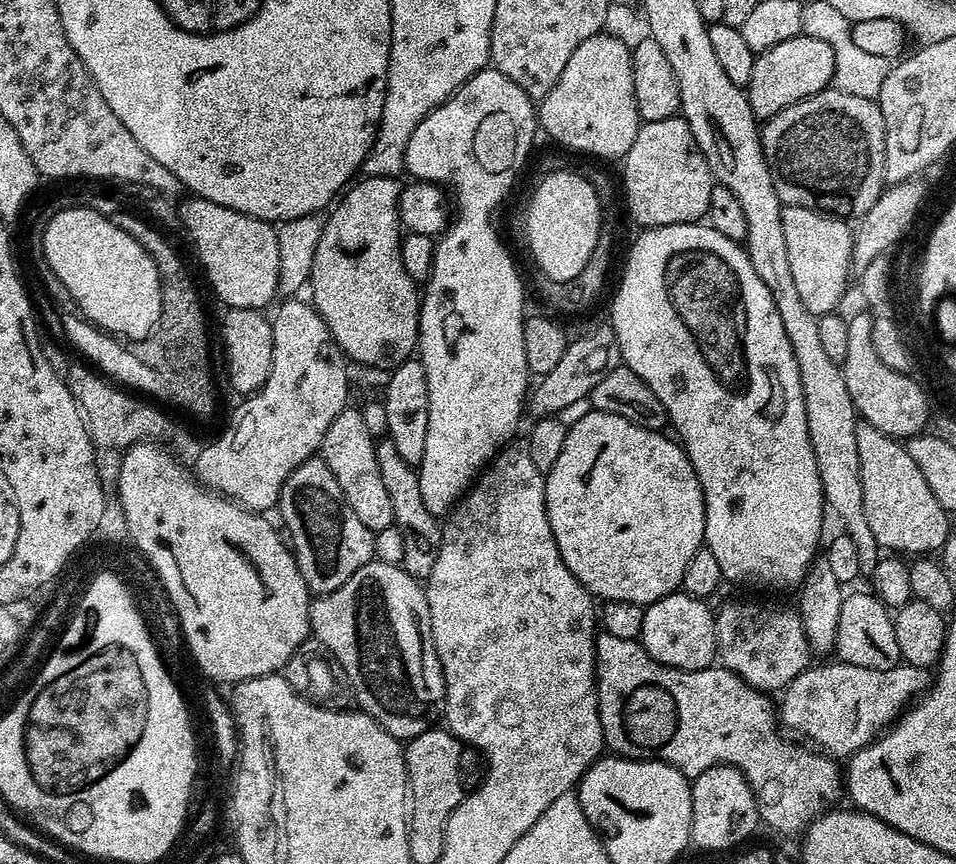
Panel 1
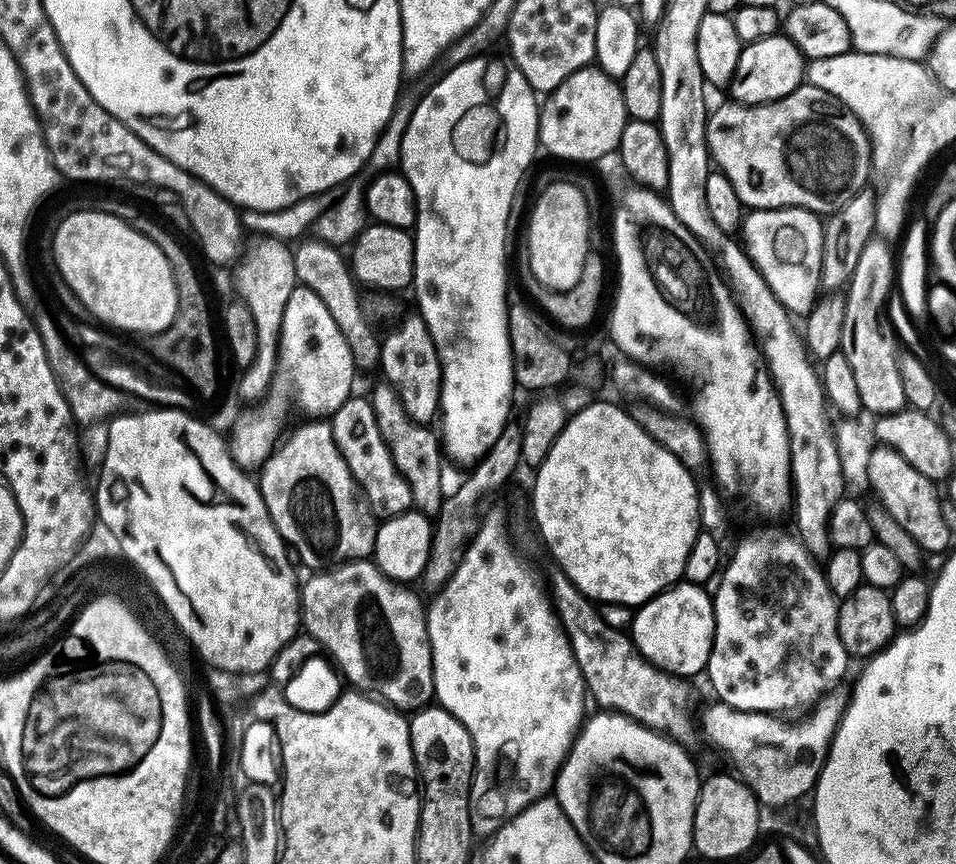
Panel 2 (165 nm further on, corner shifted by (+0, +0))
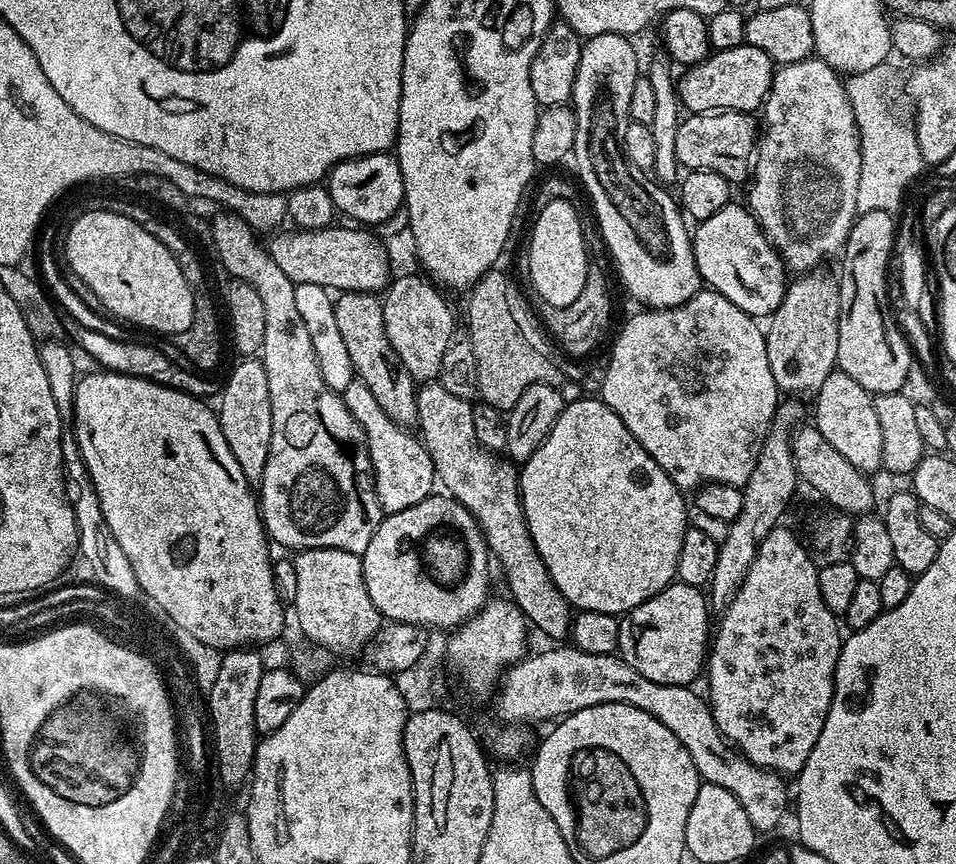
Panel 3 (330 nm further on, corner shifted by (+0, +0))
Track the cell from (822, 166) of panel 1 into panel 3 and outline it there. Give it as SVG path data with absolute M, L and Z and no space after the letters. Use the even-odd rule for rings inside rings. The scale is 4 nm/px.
M734 110L685 115L678 126L678 138L674 138L674 154L681 169L705 168L722 174L730 182L747 181L750 161L758 147L758 124L752 119L749 113Z

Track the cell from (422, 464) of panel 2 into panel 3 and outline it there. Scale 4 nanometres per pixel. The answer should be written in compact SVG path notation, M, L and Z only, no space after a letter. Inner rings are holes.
M342 292L335 297L335 302L334 319L338 322L338 331L350 354L350 366L355 379L366 382L378 406L386 410L394 423L411 429L418 418L418 384L406 366L402 366L402 358L398 358L394 346L390 346L390 338L386 338L383 299L374 292Z

